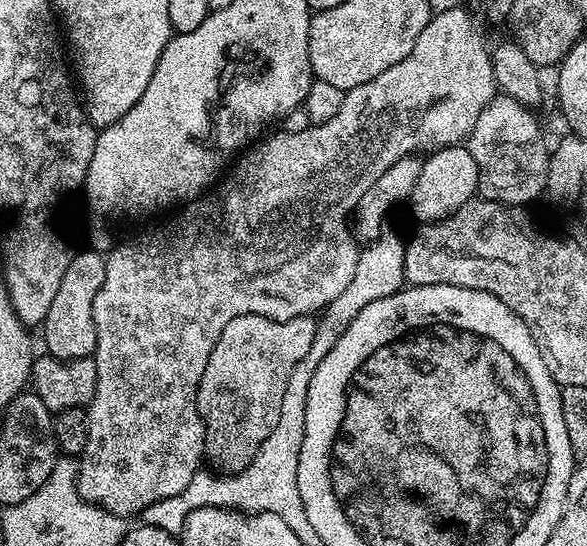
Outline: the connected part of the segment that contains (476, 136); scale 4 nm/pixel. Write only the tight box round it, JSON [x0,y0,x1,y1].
[467,93,550,205]

